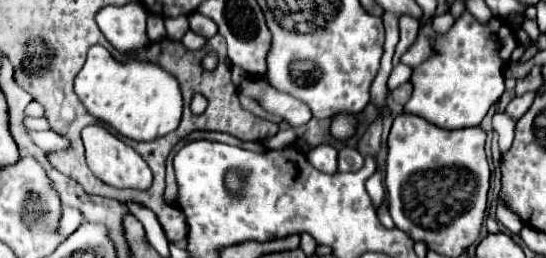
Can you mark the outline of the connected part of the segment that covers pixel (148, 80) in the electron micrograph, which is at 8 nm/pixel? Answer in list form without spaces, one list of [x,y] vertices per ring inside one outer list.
[[[98,44],[88,50],[86,64],[82,66],[78,76],[74,78],[74,92],[80,96],[80,102],[84,104],[84,108],[94,118],[102,120],[104,124],[112,126],[122,136],[132,138],[132,140],[154,140],[154,138],[160,138],[160,136],[176,130],[176,126],[180,122],[180,116],[182,116],[180,86],[178,86],[176,78],[170,72],[166,72],[156,62],[140,60],[136,56],[128,56],[124,62],[118,62],[104,46],[98,46]]]

